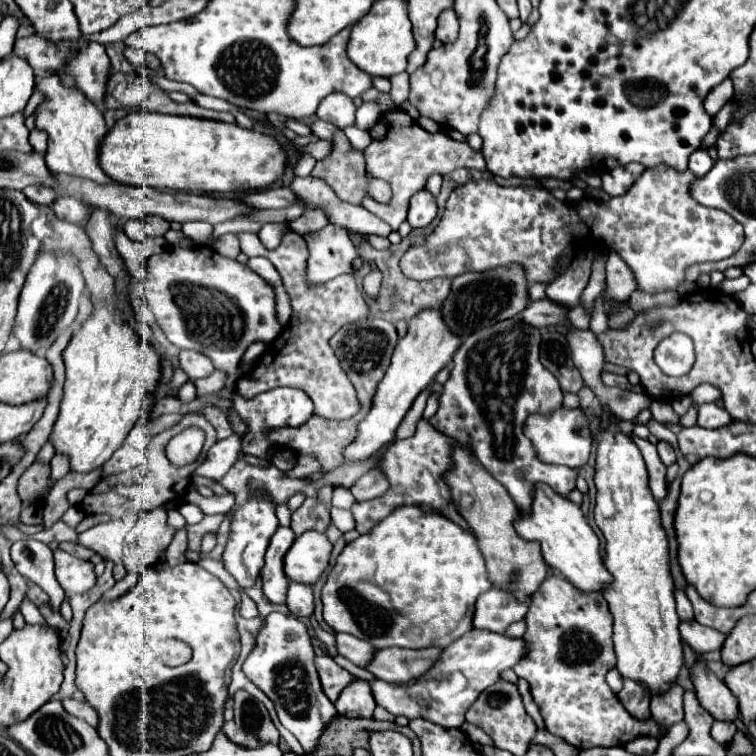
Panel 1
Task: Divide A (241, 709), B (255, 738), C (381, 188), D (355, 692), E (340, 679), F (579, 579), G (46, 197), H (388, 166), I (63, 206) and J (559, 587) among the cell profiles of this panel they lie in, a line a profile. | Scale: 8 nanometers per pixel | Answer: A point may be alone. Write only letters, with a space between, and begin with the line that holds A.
A B
C
D
E
F
G
H
I
J

